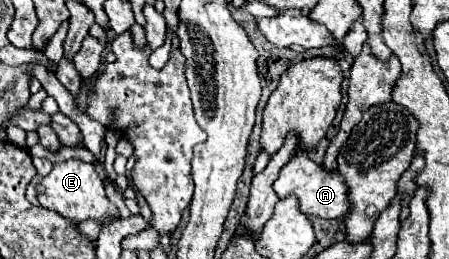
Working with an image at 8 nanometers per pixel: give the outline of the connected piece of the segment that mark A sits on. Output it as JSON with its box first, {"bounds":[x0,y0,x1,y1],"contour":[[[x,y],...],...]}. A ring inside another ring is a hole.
{"bounds":[274,152,348,220],"contour":[[[304,152],[290,158],[290,162],[282,168],[278,180],[274,182],[274,190],[278,198],[286,198],[294,194],[298,198],[300,210],[306,216],[320,216],[326,220],[342,218],[348,214],[348,188],[338,172],[326,172],[322,166],[318,166],[314,160],[310,160]]]}

